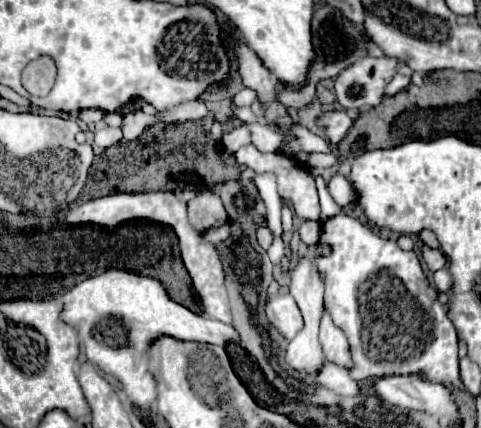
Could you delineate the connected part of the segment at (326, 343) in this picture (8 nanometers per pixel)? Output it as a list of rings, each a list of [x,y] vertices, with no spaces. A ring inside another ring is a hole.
[[[324,312],[322,316],[320,342],[322,342],[322,350],[328,362],[334,362],[336,366],[342,366],[346,370],[354,366],[354,362],[350,362],[350,344],[346,342],[346,336],[342,334],[342,330],[334,326],[328,312]]]

